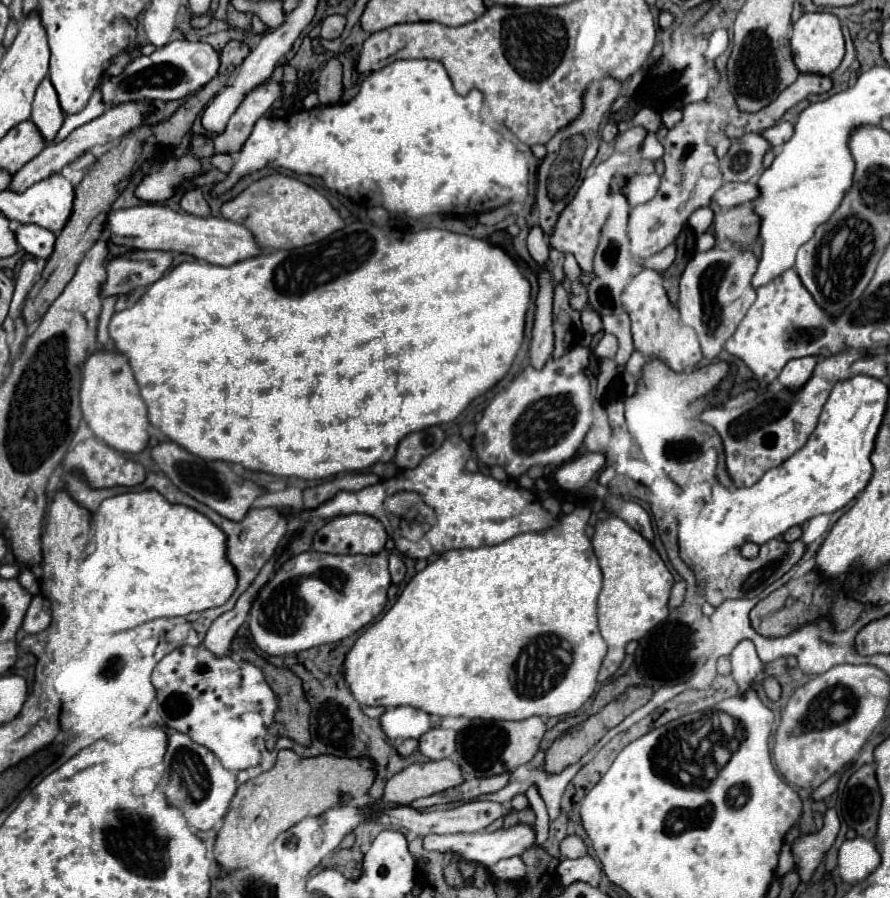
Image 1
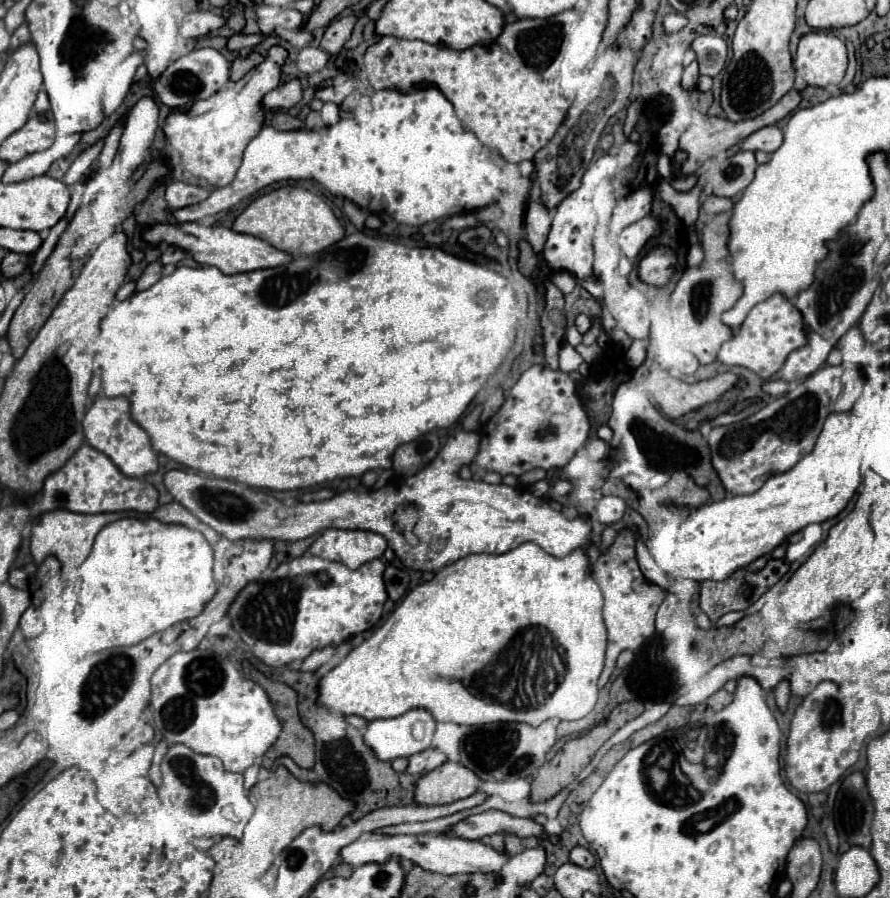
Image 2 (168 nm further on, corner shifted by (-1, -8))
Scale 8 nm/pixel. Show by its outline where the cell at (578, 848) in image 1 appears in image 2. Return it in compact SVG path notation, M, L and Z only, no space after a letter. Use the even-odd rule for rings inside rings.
M575 846L569 854L569 860L577 866L583 866L583 868L593 868L595 866L595 856L587 850L587 848L581 848L581 846Z

